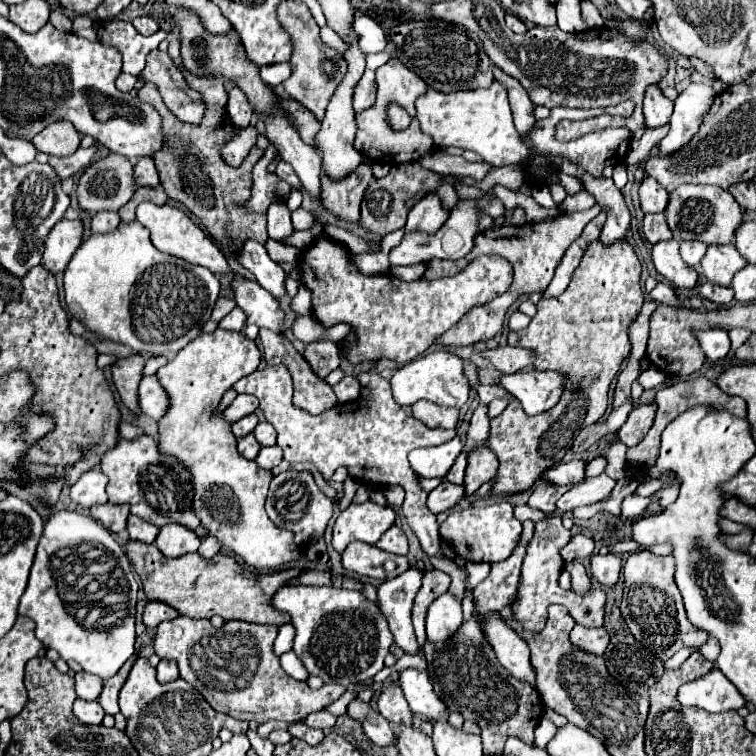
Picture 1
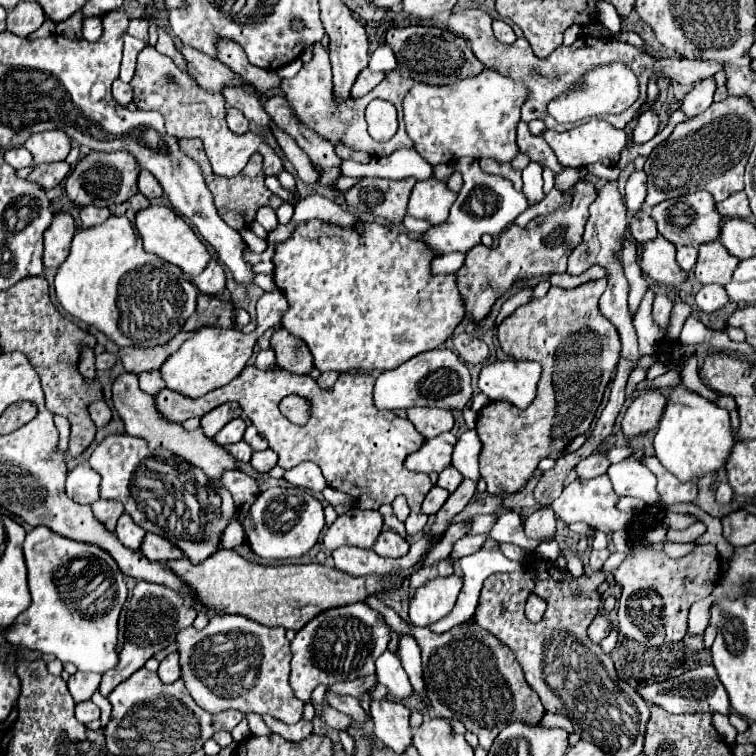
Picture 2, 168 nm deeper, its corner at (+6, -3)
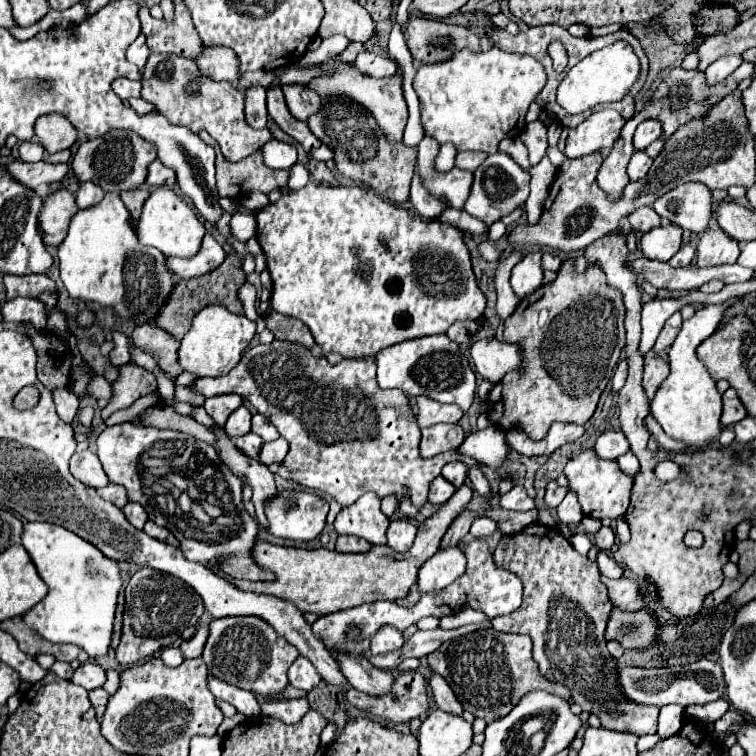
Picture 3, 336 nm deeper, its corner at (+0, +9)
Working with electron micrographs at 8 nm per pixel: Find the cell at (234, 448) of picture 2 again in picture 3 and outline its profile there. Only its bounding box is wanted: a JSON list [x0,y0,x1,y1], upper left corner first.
[235,432,263,458]

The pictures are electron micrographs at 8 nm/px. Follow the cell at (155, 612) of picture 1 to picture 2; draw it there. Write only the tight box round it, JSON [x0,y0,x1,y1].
[99,582,197,696]

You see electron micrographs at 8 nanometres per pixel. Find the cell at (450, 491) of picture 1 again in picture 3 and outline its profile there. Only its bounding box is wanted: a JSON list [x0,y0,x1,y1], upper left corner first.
[429,476,455,504]

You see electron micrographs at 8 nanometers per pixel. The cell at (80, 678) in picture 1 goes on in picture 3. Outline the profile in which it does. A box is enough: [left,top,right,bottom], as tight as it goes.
[71,662,105,690]

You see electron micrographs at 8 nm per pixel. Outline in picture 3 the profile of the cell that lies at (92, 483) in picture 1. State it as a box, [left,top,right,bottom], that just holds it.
[71,450,109,488]

